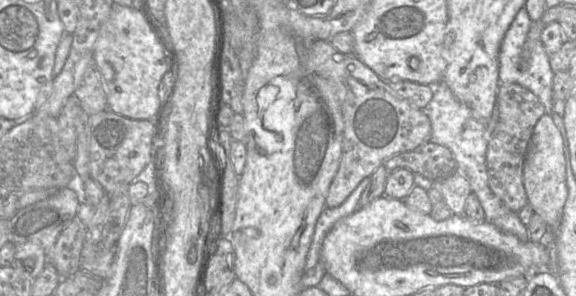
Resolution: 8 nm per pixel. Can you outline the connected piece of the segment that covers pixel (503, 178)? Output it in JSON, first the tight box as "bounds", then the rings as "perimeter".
{"bounds":[486,83,546,213],"perimeter":[[[500,83],[496,106],[498,122],[488,143],[486,166],[492,192],[511,211],[518,213],[528,204],[523,184],[523,166],[534,127],[546,113],[539,98],[530,90],[516,83]]]}

